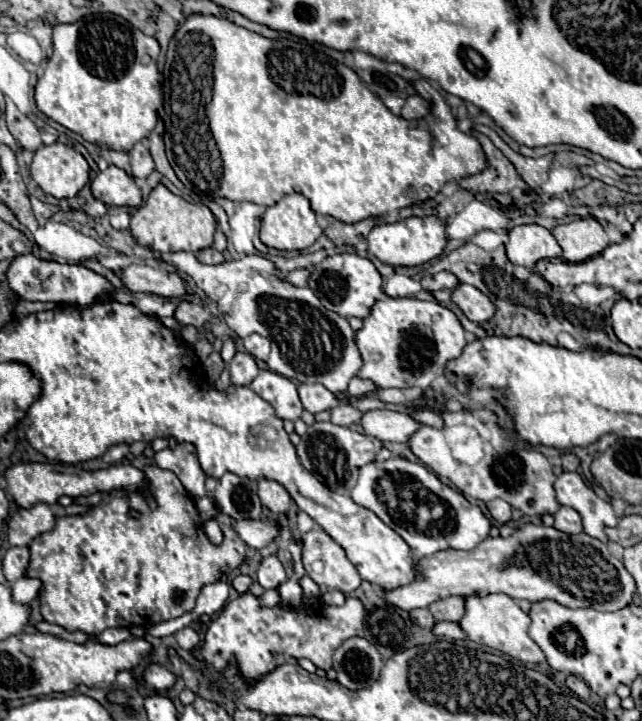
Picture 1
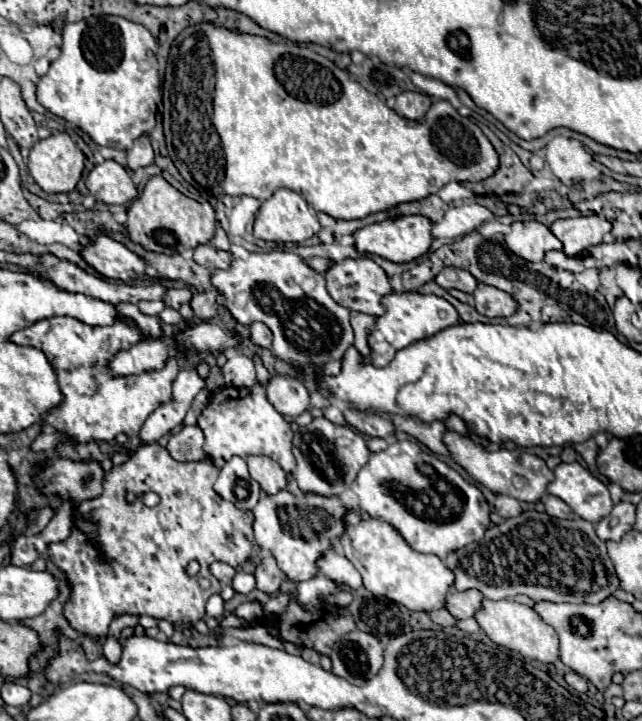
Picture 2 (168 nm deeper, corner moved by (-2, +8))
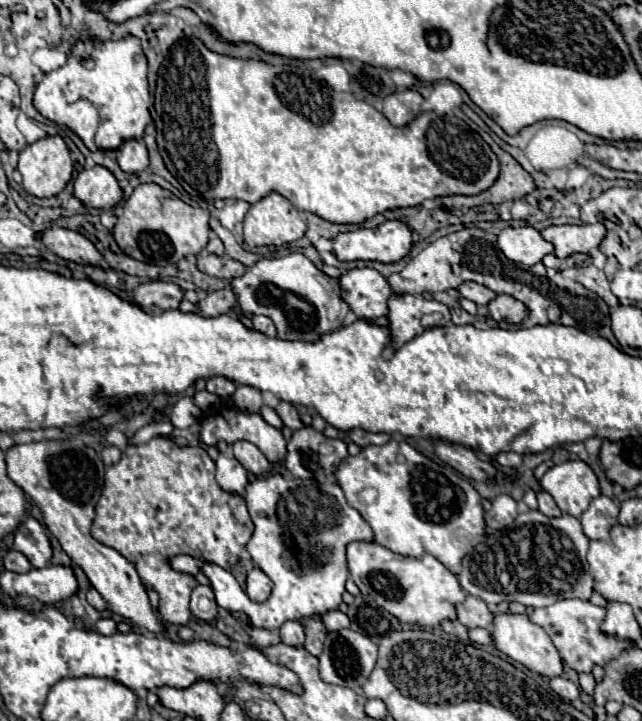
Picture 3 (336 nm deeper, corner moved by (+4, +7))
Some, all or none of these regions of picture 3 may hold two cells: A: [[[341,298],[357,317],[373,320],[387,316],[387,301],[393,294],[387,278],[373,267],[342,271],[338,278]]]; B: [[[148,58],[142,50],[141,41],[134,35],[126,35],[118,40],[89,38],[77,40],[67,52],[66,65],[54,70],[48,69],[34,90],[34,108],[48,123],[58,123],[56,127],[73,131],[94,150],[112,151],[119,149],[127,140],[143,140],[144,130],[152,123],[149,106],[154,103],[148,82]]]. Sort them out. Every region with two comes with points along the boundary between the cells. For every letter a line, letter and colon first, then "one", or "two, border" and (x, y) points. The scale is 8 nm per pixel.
A: one
B: one

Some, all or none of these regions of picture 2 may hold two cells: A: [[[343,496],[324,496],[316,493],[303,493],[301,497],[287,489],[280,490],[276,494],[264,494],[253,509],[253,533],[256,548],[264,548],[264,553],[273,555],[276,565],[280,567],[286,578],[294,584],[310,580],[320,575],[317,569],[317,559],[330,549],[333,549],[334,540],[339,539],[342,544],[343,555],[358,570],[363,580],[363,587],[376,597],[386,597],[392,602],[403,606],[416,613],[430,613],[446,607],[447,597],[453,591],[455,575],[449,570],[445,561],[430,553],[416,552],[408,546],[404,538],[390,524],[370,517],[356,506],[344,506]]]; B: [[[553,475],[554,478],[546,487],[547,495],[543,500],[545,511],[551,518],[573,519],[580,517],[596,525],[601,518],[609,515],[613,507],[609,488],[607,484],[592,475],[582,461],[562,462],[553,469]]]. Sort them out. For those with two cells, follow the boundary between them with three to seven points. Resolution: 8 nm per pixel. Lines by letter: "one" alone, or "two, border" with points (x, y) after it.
A: two, border (350, 506), (344, 517), (344, 531), (339, 538)
B: two, border (547, 494), (557, 495), (577, 516)

